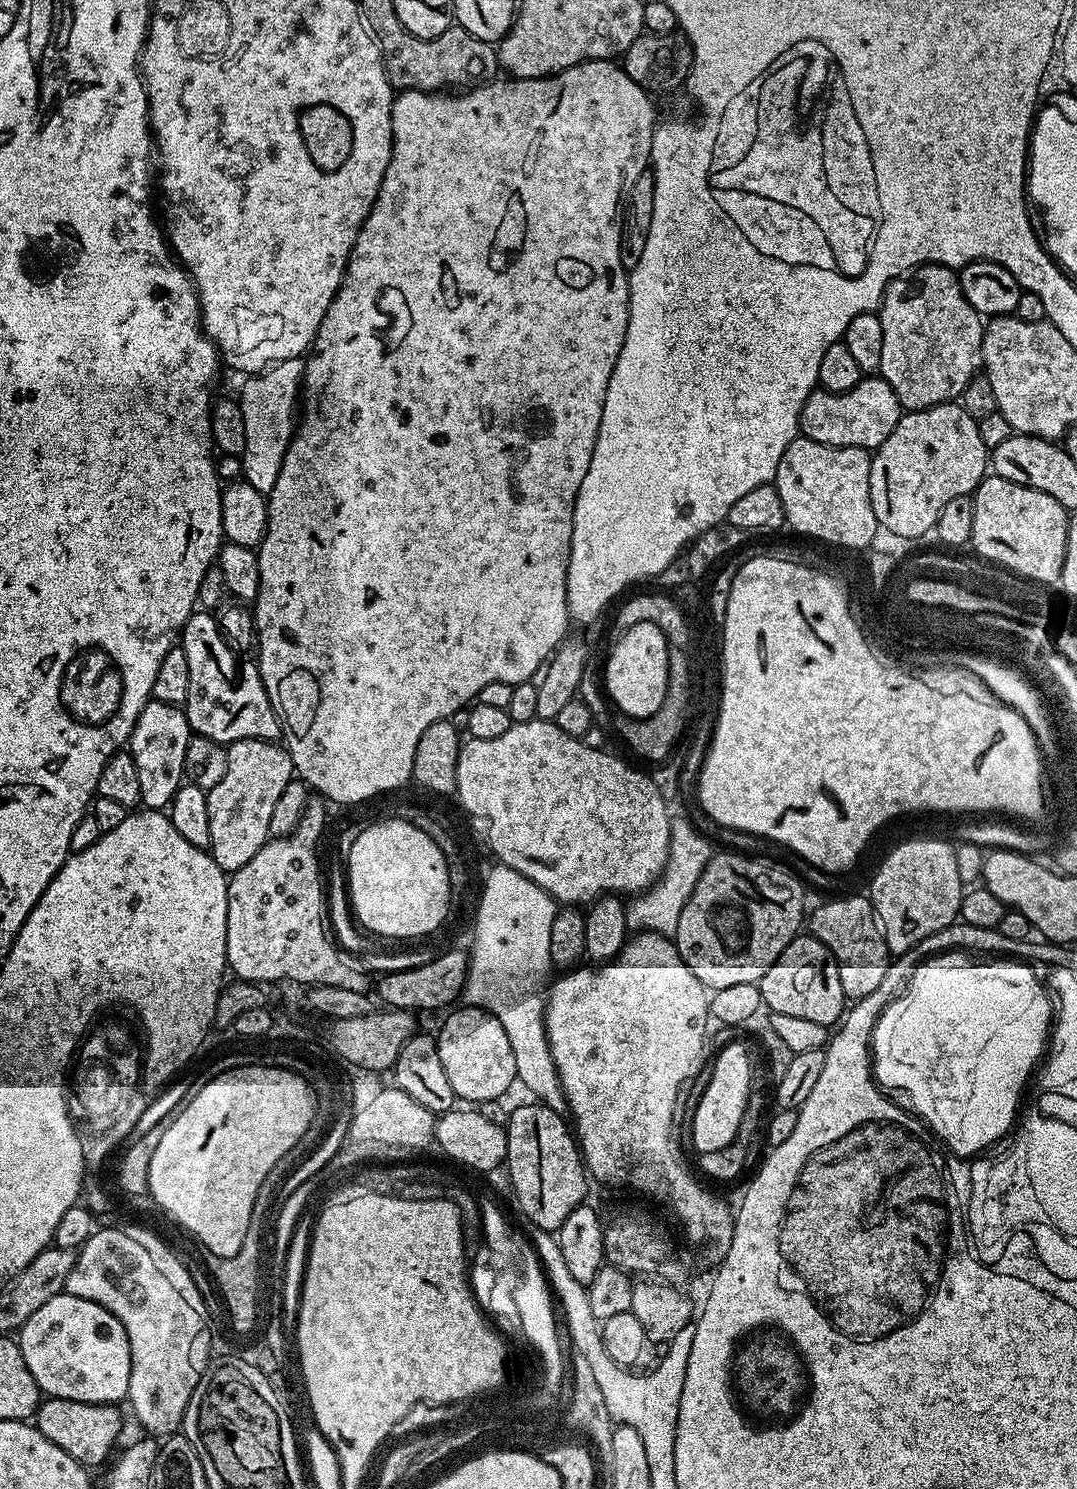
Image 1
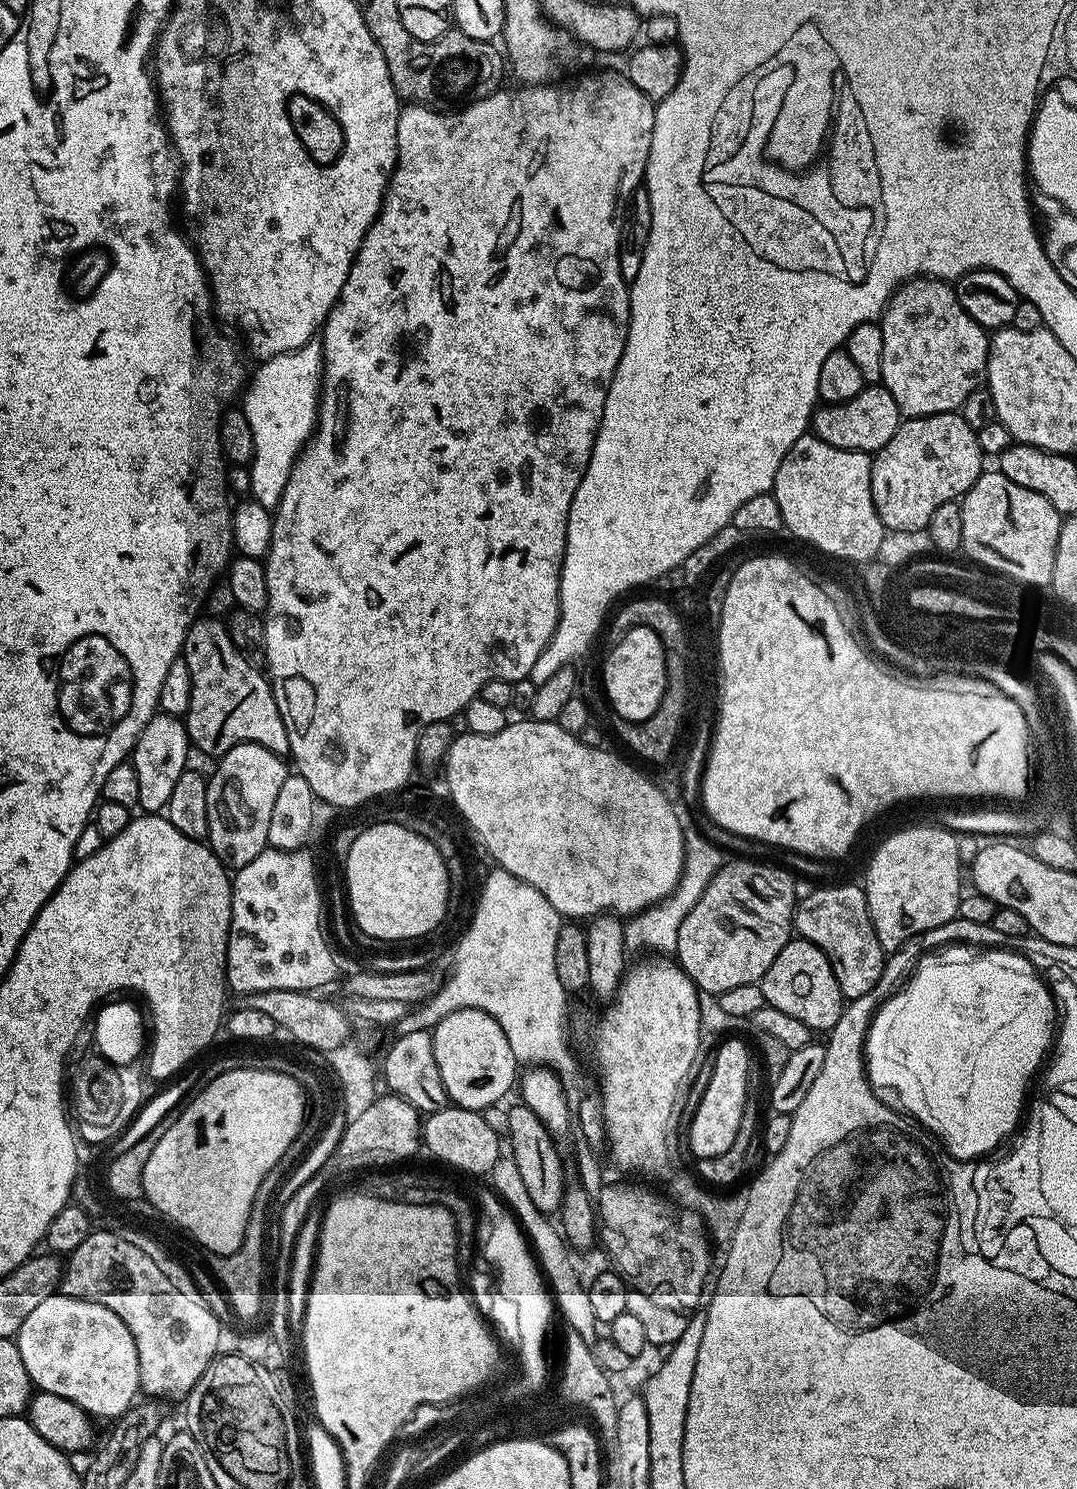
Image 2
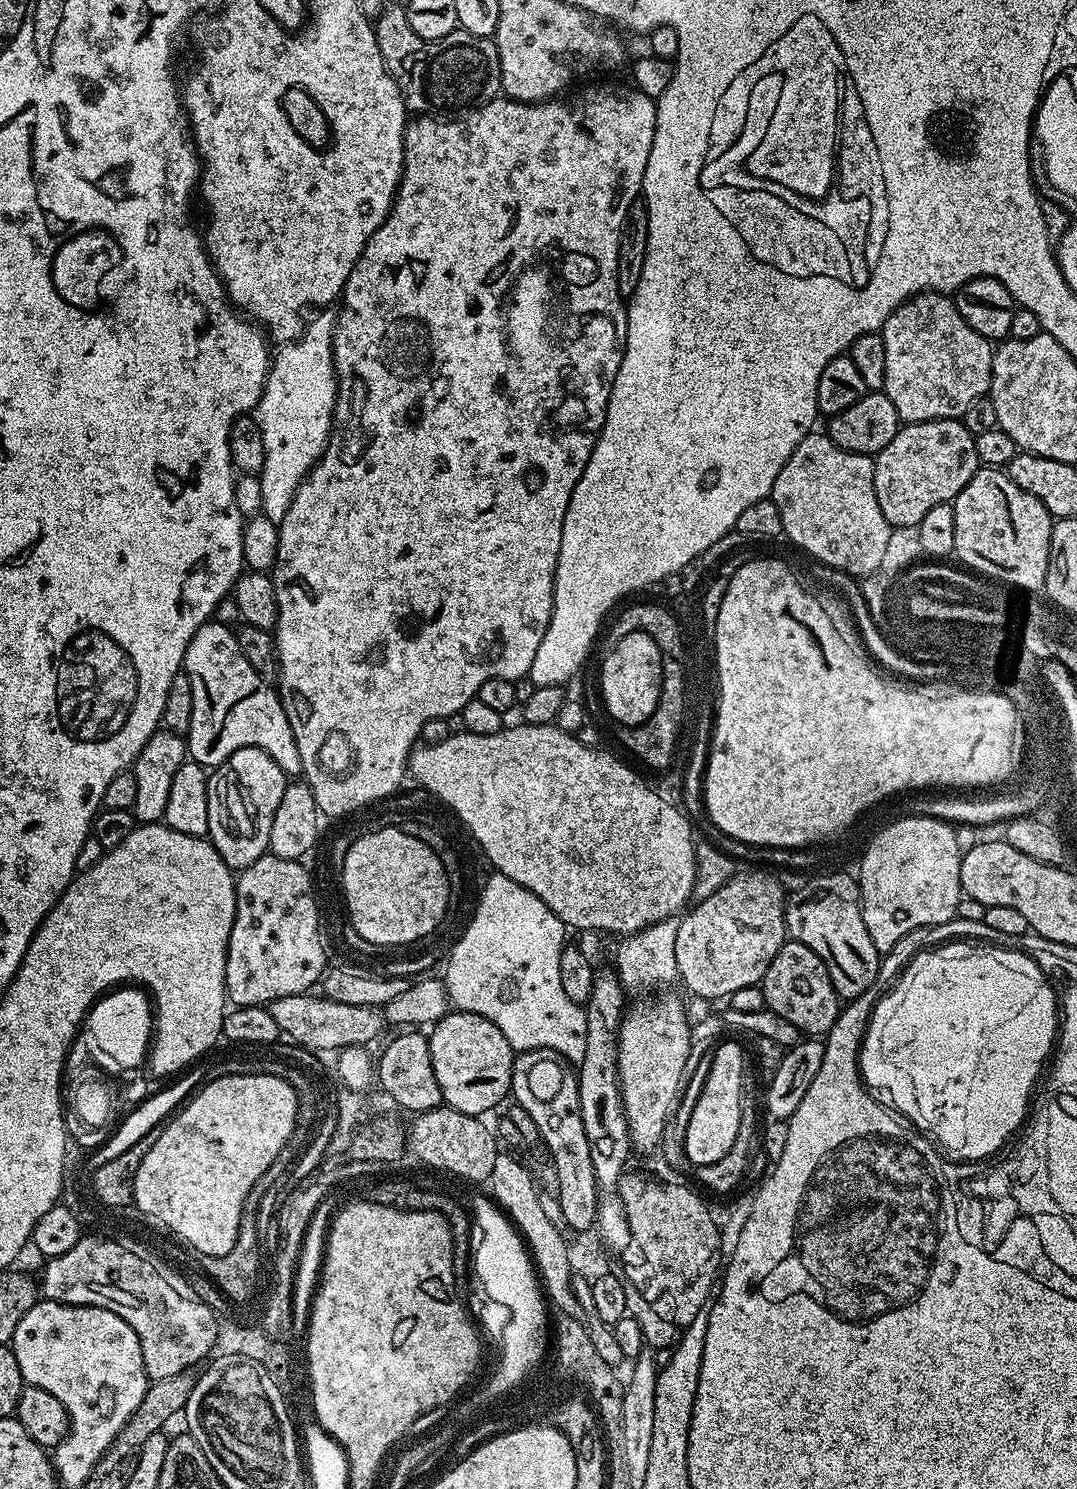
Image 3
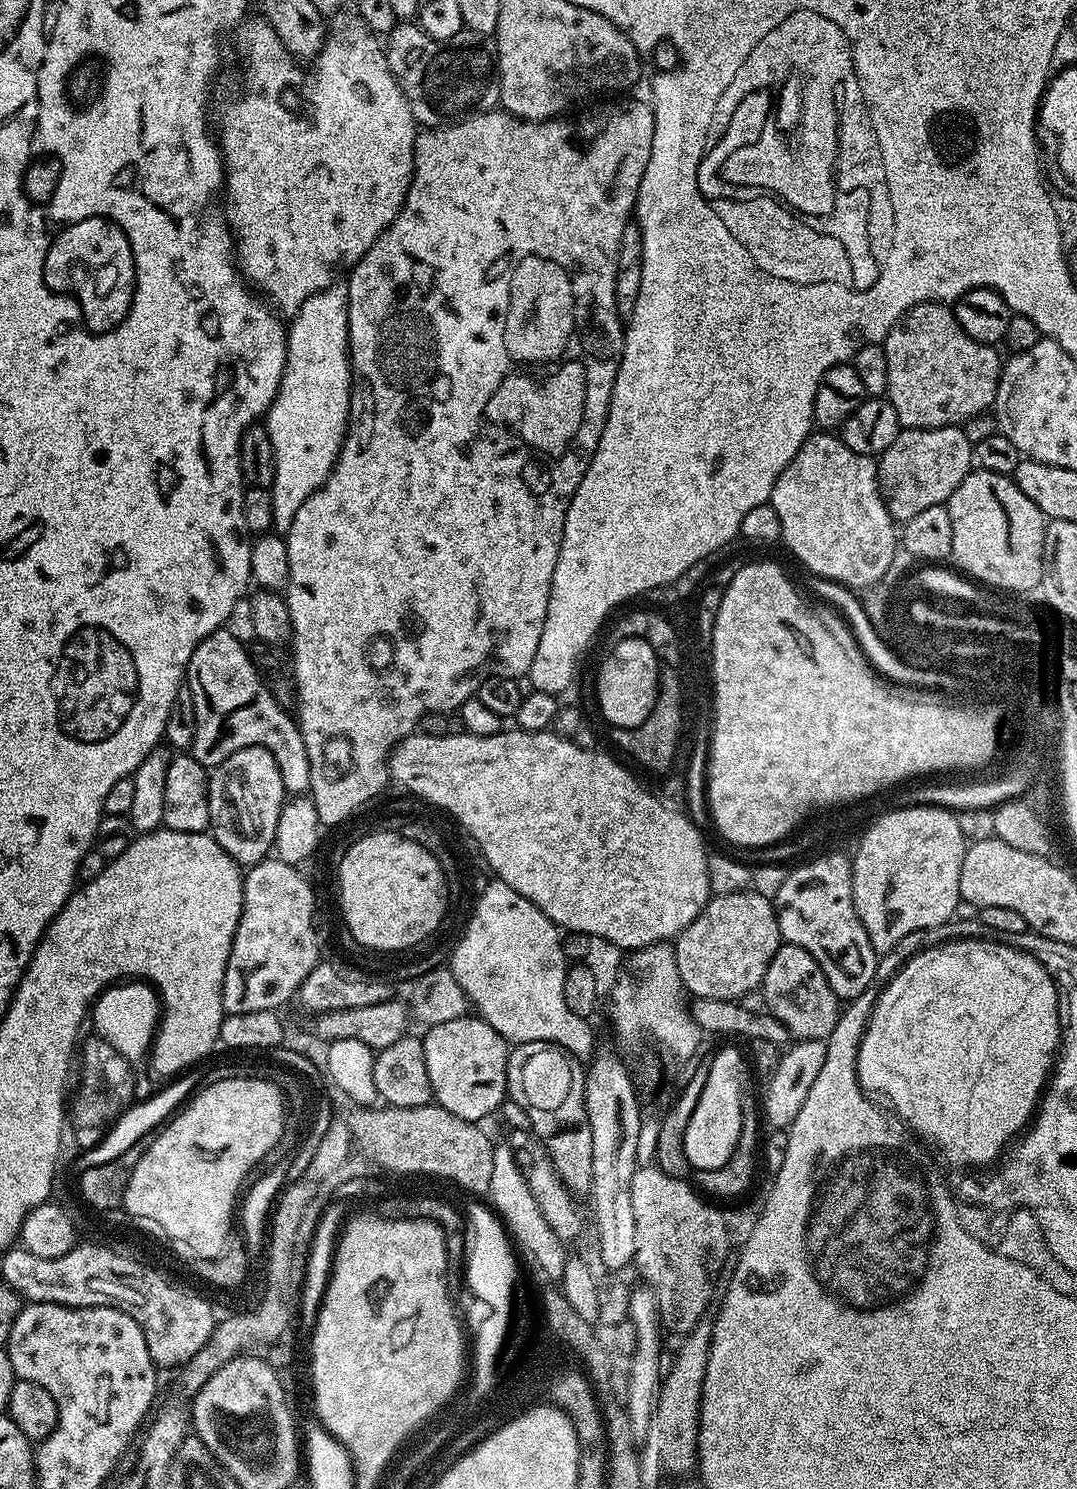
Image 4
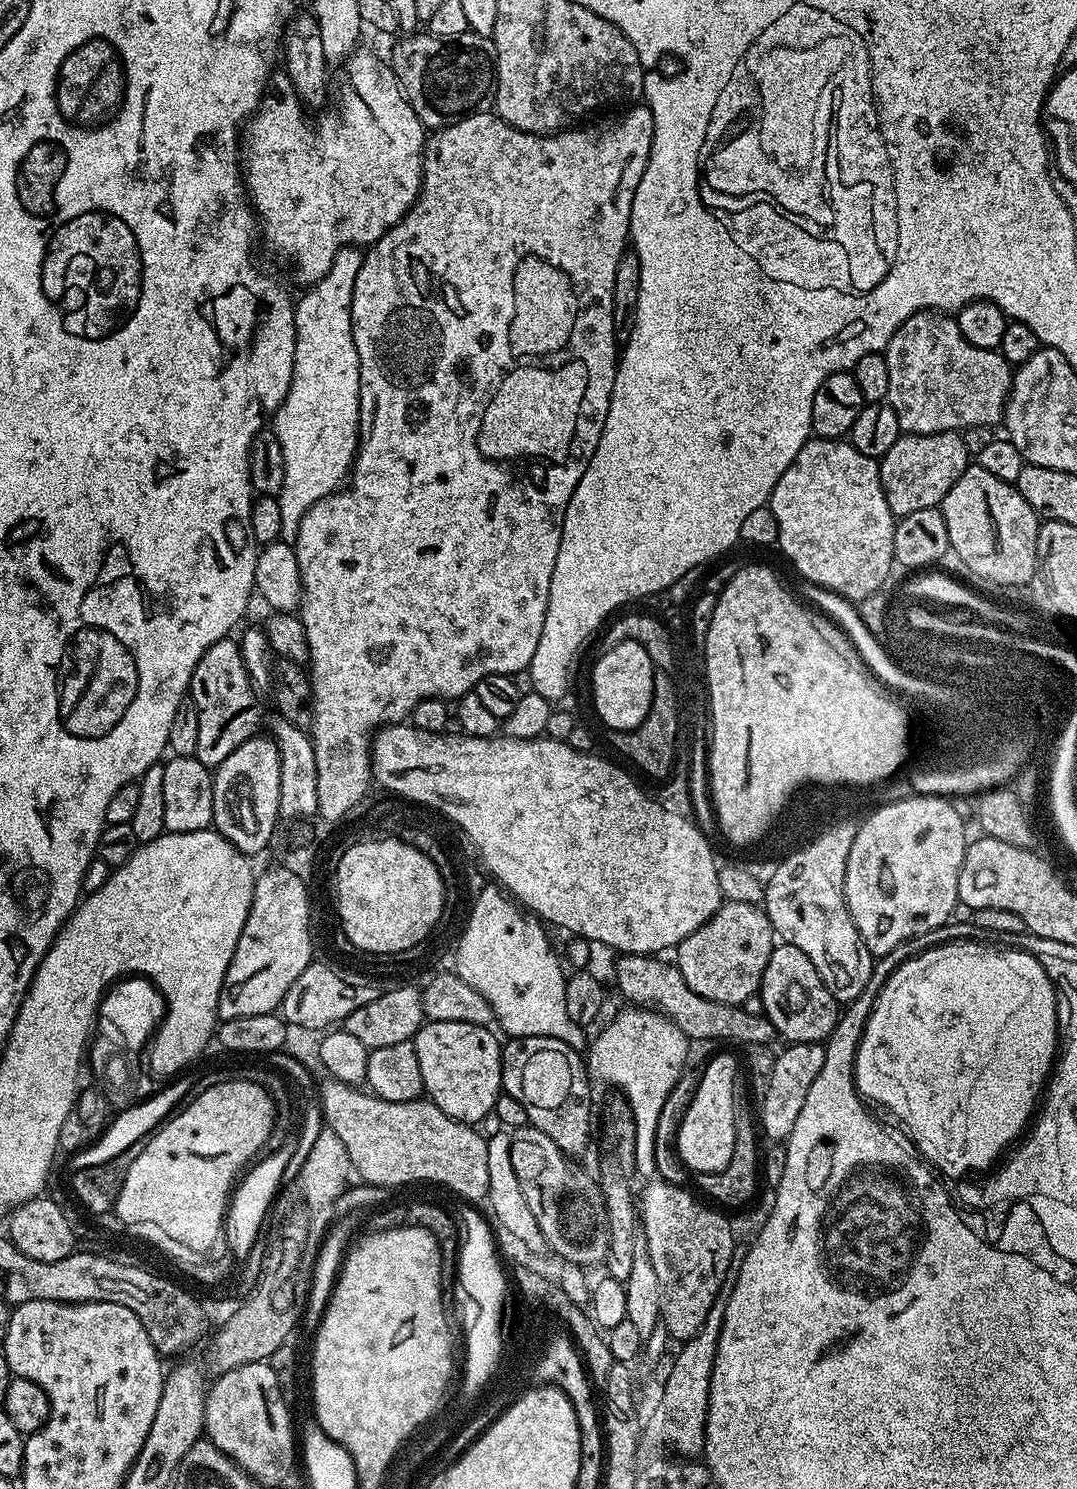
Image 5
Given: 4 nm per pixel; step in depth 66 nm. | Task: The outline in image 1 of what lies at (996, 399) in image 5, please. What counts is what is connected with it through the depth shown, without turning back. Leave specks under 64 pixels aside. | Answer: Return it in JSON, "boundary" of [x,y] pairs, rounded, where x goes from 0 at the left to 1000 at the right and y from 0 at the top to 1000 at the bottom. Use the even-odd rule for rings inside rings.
{"boundary":[[[859,177],[842,187],[828,188],[815,212],[819,216],[816,252],[836,268],[837,275],[863,274],[887,269],[911,249],[916,218],[904,206],[897,203],[890,185],[885,181]]]}

